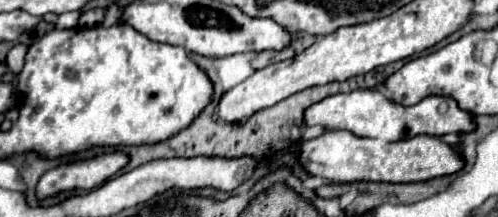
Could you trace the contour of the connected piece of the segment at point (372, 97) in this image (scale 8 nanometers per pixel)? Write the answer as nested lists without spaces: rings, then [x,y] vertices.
[[[379,88],[373,90],[353,90],[347,94],[329,96],[305,110],[305,124],[323,124],[329,130],[349,130],[357,136],[371,136],[383,142],[399,142],[419,134],[445,136],[445,134],[463,134],[477,128],[475,114],[459,108],[451,96],[427,96],[413,106],[395,104]]]

